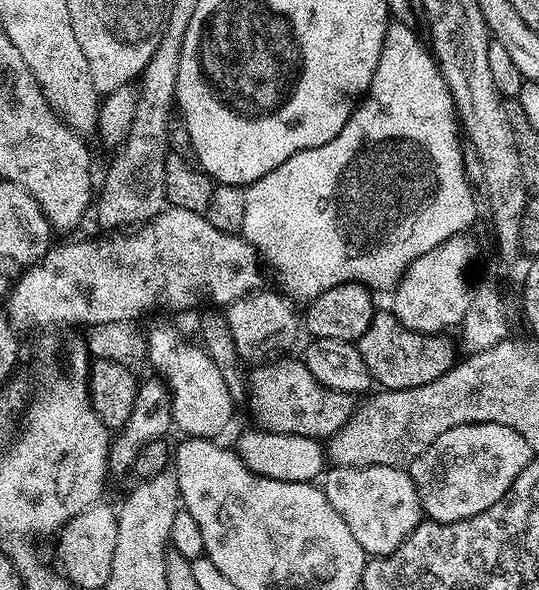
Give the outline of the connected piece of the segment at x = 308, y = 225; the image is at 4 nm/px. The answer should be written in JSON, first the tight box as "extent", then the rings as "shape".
{"extent":[241,22,477,302],"shape":[[[398,22],[388,23],[381,58],[377,62],[377,70],[373,74],[373,82],[368,86],[361,103],[351,113],[349,122],[345,122],[341,134],[337,134],[337,138],[325,142],[325,146],[313,146],[309,150],[301,150],[297,154],[293,154],[293,158],[281,162],[281,166],[277,166],[277,170],[273,170],[269,174],[265,174],[265,178],[246,185],[245,226],[241,235],[244,240],[248,240],[255,247],[256,253],[262,257],[268,269],[271,267],[277,275],[283,276],[279,280],[280,286],[278,285],[278,287],[292,301],[310,302],[321,294],[325,294],[325,290],[333,290],[333,286],[342,284],[365,284],[372,290],[394,289],[412,262],[421,258],[421,254],[429,254],[429,250],[441,246],[446,240],[466,233],[467,227],[477,215],[474,194],[463,169],[464,149],[461,145],[459,146],[459,140],[461,144],[461,128],[455,115],[455,103],[451,97],[451,91],[448,90],[447,84],[439,72],[439,65],[435,63],[434,55],[424,41],[423,44],[419,41],[419,36],[413,30],[412,25]]]}

